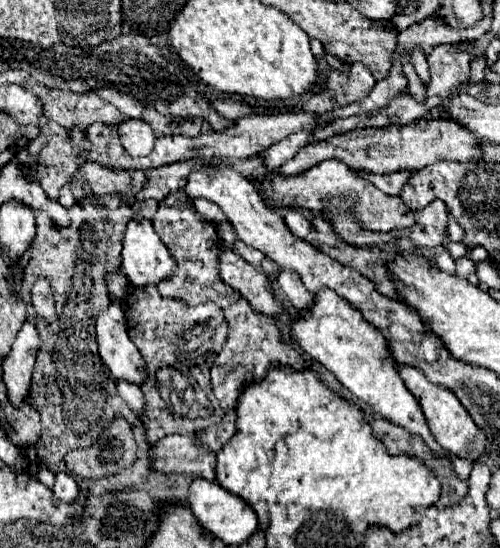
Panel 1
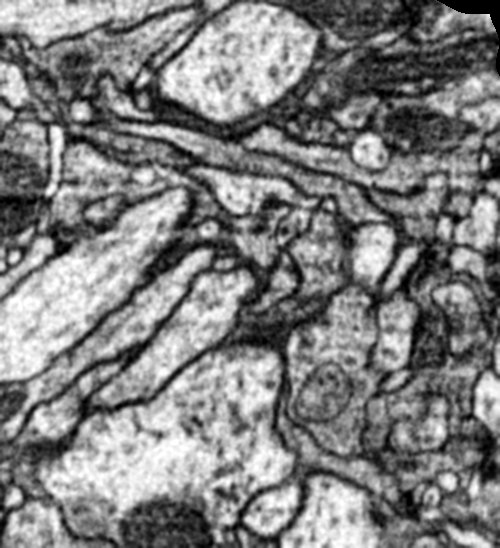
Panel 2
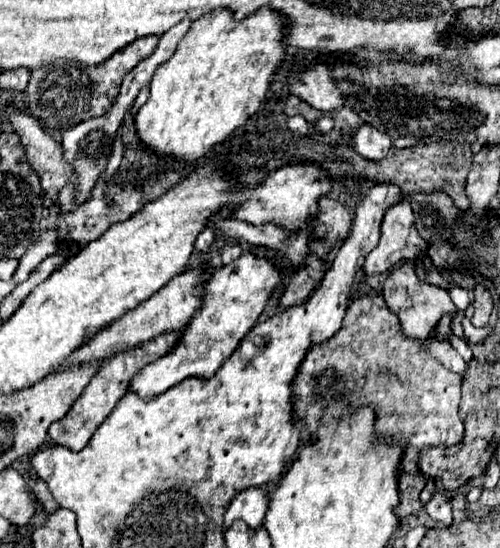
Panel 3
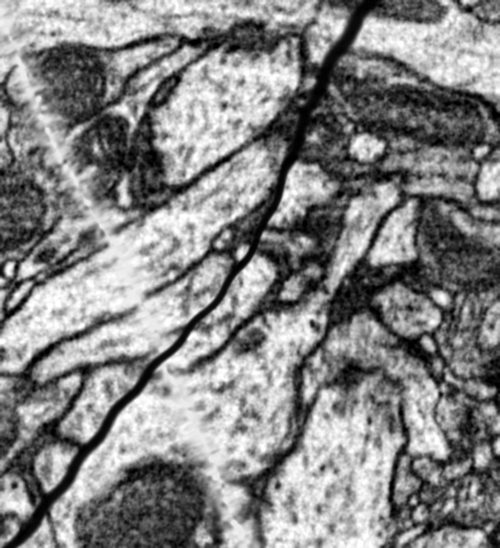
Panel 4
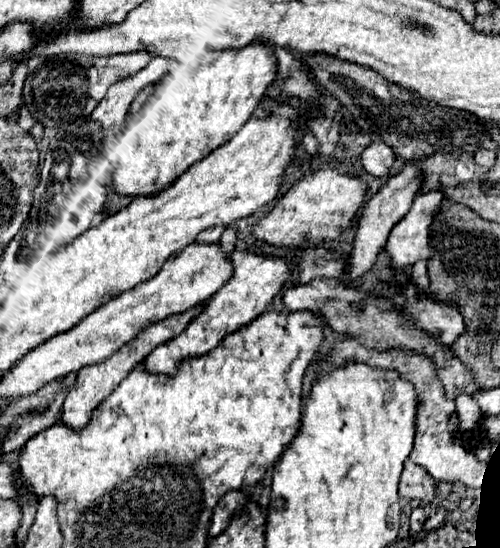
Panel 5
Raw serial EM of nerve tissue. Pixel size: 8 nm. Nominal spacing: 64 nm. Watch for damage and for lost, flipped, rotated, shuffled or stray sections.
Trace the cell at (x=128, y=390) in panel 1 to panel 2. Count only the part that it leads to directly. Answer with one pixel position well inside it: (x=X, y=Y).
(x=398, y=380)

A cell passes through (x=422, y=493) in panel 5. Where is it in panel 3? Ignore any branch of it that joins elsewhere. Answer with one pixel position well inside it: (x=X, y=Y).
(x=412, y=482)

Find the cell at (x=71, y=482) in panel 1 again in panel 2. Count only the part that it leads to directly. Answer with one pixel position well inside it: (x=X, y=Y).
(x=431, y=499)

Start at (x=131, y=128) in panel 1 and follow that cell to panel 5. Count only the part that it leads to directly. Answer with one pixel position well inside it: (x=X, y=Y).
(x=379, y=159)

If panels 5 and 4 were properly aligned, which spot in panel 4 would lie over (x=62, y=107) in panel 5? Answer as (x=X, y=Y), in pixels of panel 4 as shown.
(x=72, y=103)

